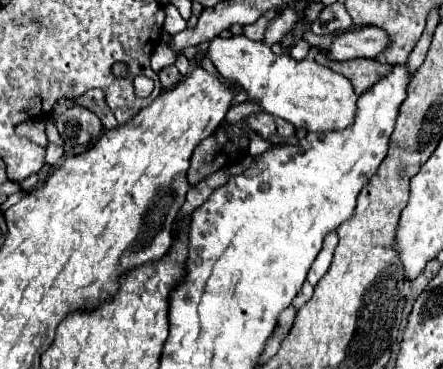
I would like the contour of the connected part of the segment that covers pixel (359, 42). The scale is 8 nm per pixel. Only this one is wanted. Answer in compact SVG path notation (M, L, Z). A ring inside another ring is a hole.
M362 26L338 34L328 48L330 60L352 60L352 58L376 58L390 44L388 34L376 26Z

